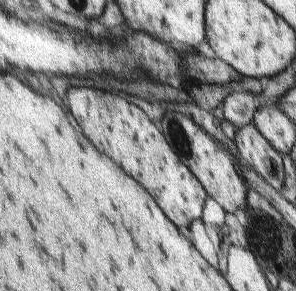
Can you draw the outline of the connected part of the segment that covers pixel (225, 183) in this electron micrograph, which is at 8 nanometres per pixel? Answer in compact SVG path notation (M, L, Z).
M164 109L163 119L163 135L166 142L174 149L177 158L186 165L193 175L199 180L199 183L205 188L207 195L213 197L224 211L227 213L235 213L239 209L247 208L247 189L245 179L241 180L235 162L227 149L219 147L214 139L201 127L193 122L191 116Z

